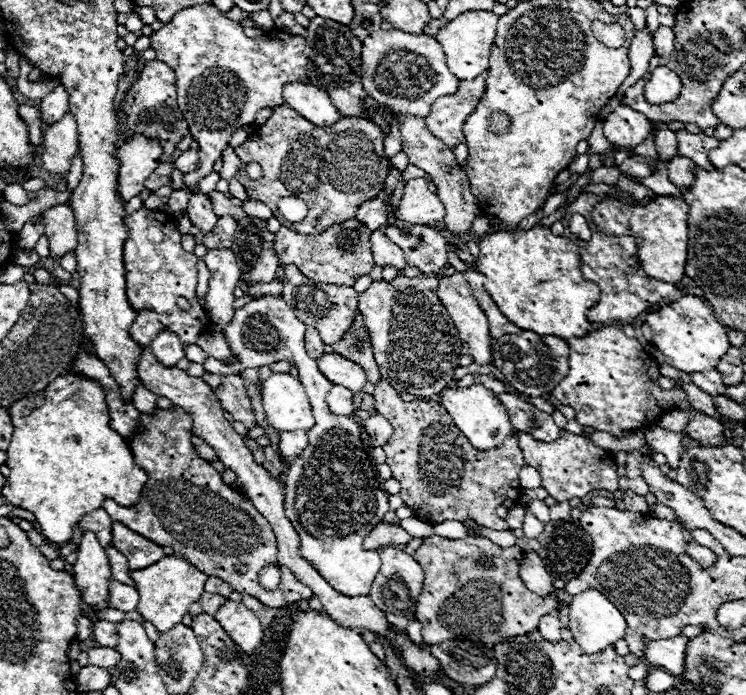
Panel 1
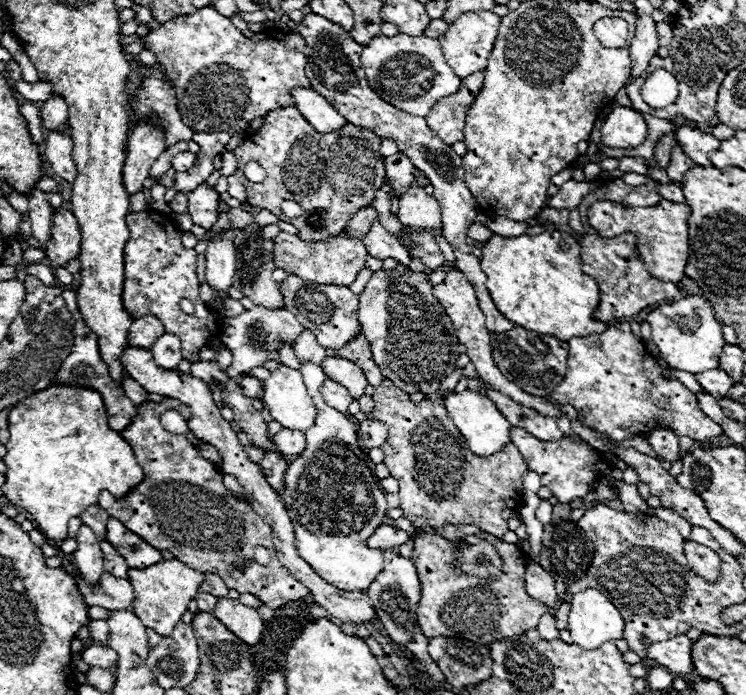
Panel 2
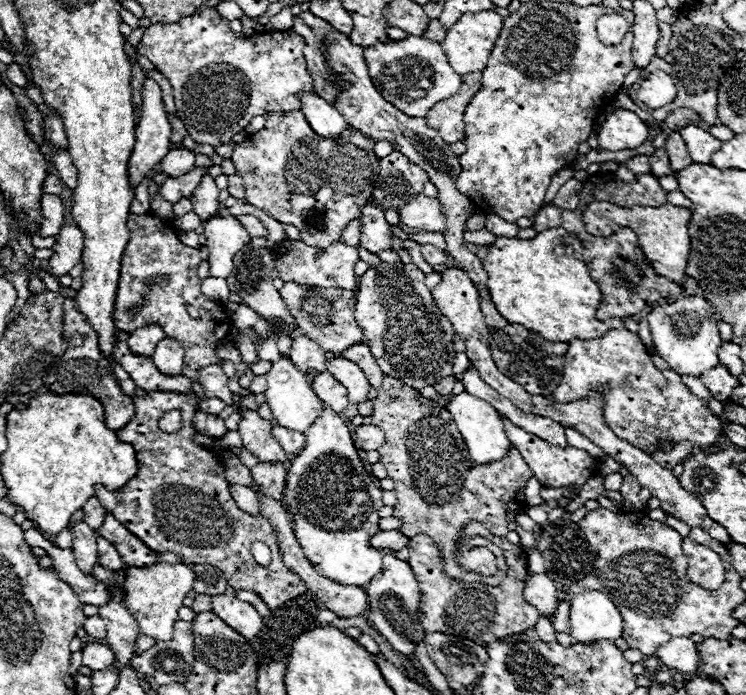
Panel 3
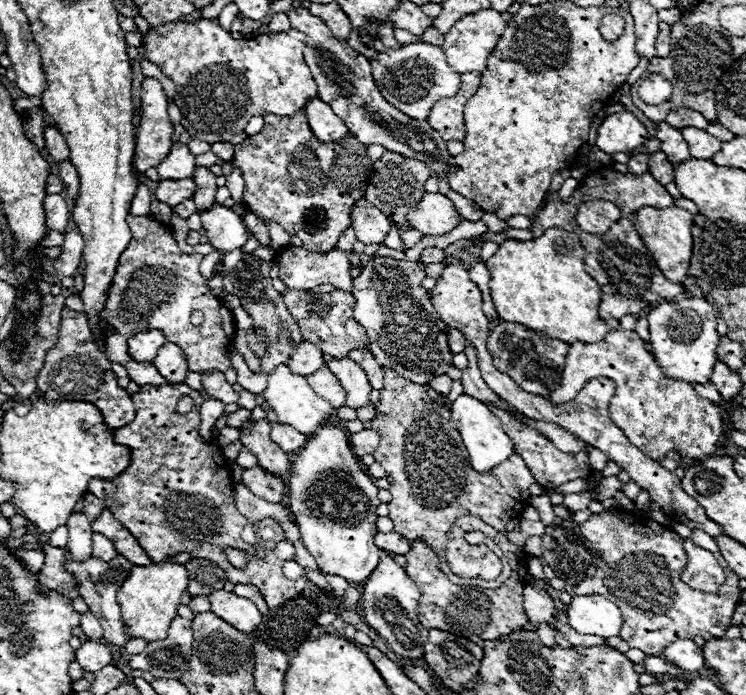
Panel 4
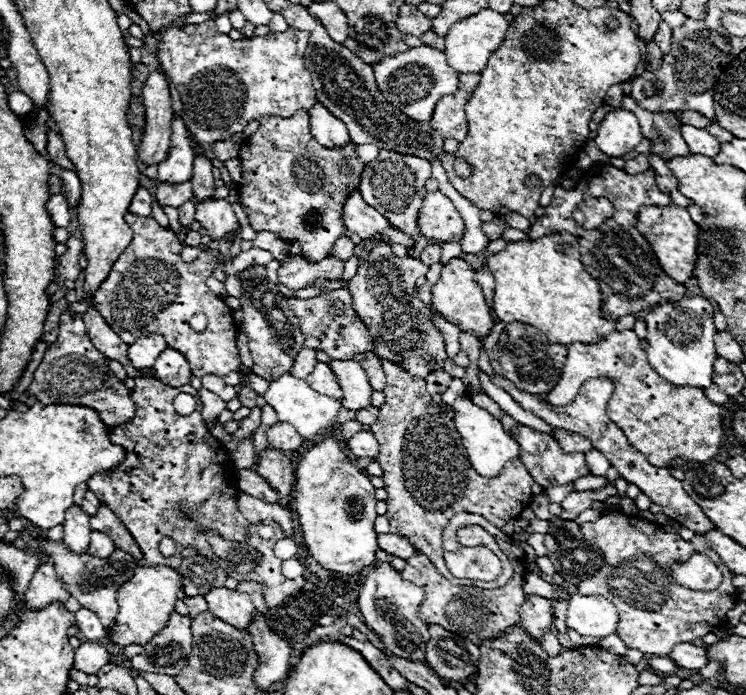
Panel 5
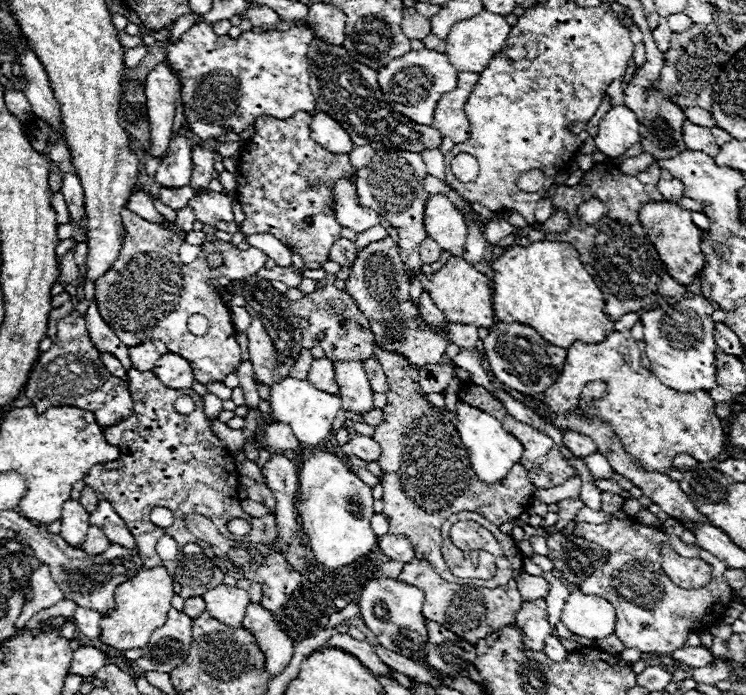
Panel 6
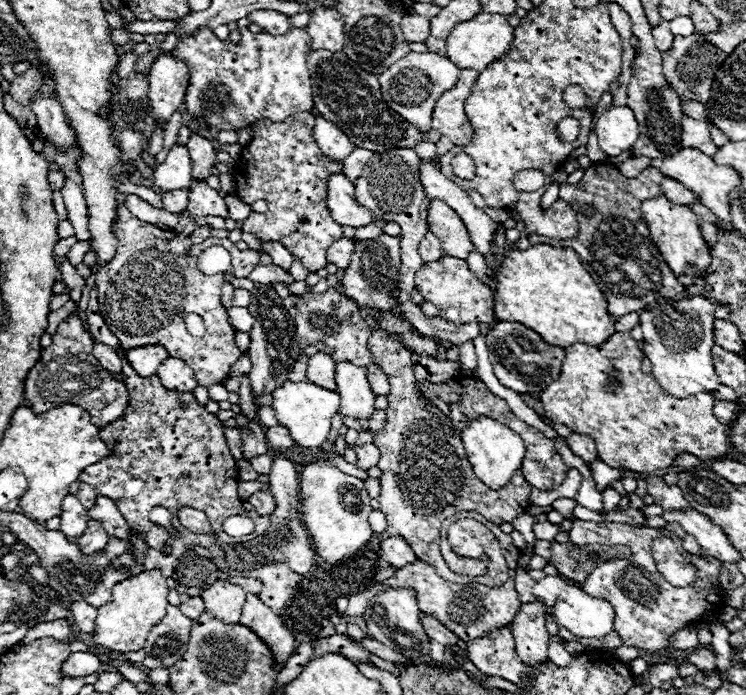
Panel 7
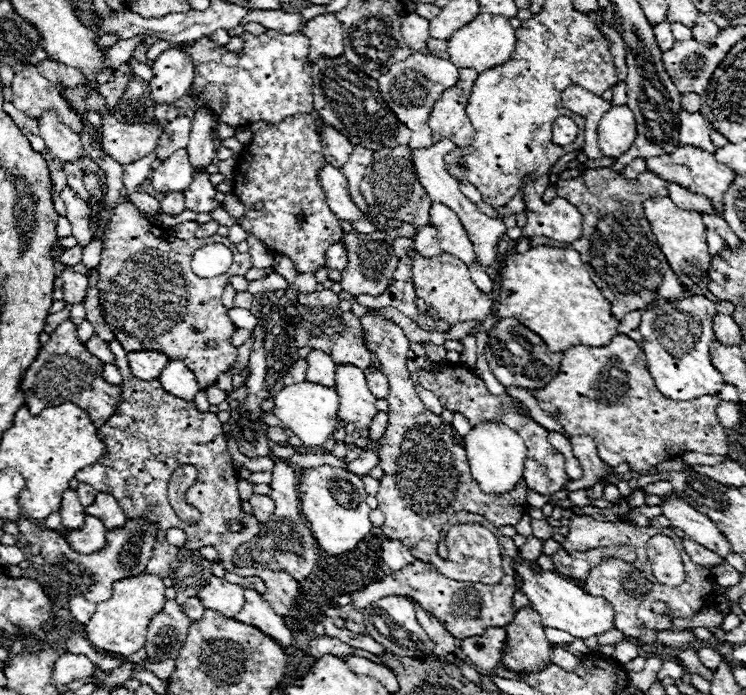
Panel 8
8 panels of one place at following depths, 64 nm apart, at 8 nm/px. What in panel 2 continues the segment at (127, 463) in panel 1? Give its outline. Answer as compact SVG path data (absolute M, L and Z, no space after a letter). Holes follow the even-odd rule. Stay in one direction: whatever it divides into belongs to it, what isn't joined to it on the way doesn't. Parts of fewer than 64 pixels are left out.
M78 386L44 388L42 392L36 392L34 396L22 400L16 408L10 410L8 432L8 452L2 458L6 464L6 484L2 488L4 498L30 514L30 518L38 524L38 530L50 540L66 538L68 520L72 516L80 516L86 506L96 504L100 490L108 490L114 496L124 496L144 478L130 444L118 432L108 428L106 406L96 390L86 390Z

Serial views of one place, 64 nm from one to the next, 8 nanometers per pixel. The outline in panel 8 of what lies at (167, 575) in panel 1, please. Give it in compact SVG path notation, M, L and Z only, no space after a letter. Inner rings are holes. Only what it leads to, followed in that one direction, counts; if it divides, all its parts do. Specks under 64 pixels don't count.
M140 574L134 578L124 578L112 584L112 596L106 602L96 604L94 616L84 626L88 640L92 646L104 652L112 652L118 656L128 658L130 654L138 652L146 642L146 628L152 620L152 614L160 612L166 598L164 598L164 582L154 574Z

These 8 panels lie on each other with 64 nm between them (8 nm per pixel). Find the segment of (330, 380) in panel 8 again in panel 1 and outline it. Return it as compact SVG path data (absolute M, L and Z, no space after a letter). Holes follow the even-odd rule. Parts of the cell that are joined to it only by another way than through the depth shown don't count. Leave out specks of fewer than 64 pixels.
M332 384L326 404L332 412L338 412L342 416L352 416L352 392L348 388L342 388L340 384Z

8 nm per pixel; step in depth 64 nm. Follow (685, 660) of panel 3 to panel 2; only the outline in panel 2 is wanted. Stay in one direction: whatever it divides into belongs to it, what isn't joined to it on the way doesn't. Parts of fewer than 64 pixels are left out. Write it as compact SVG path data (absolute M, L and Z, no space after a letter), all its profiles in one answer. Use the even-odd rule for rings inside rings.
M676 636L674 640L656 642L648 646L648 658L656 660L672 674L688 674L692 666L692 640L686 636Z

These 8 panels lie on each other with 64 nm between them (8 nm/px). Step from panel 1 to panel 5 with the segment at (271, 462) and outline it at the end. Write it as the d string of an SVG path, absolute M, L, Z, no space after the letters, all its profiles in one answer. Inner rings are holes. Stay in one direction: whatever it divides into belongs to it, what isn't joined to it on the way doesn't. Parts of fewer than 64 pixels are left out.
M252 469L238 470L238 489L254 498L260 498L268 504L278 502L278 494L276 490L272 490L266 480L262 476L258 476L258 472Z

